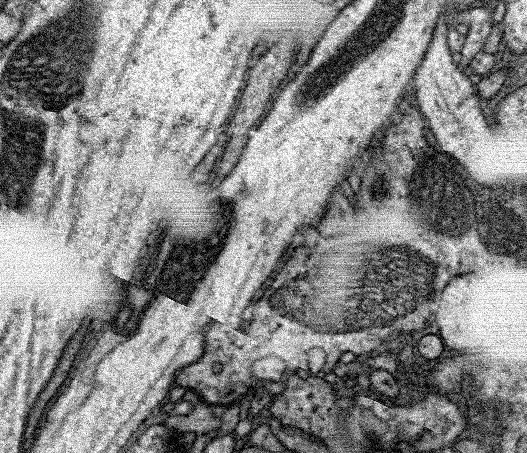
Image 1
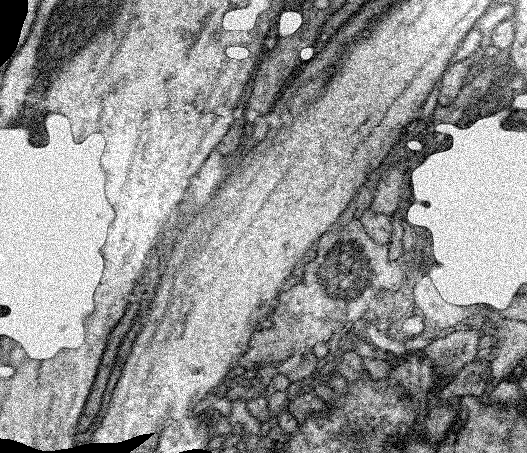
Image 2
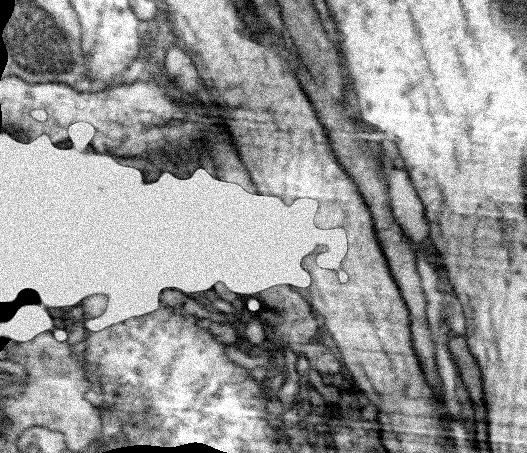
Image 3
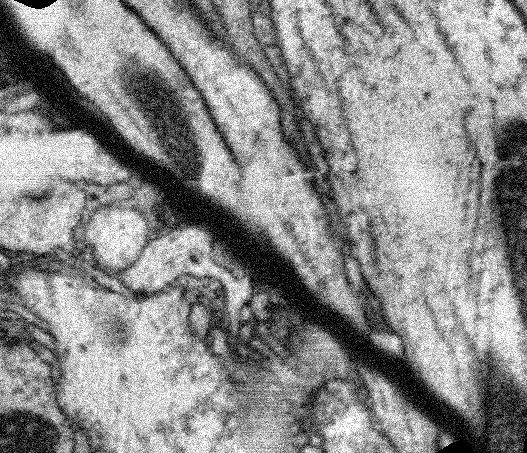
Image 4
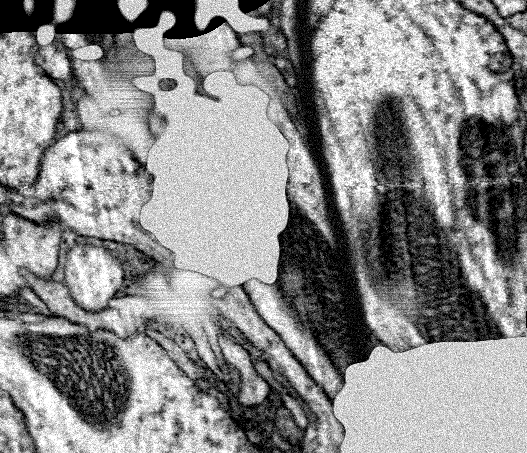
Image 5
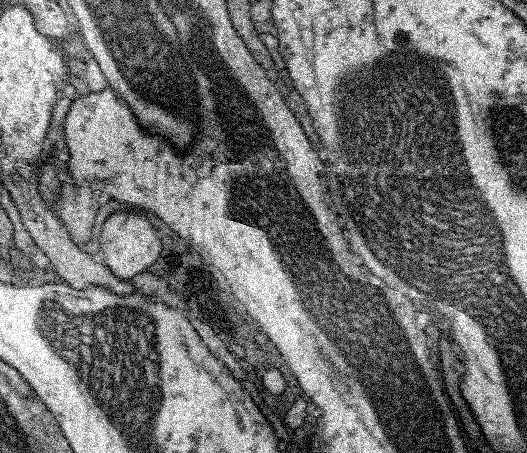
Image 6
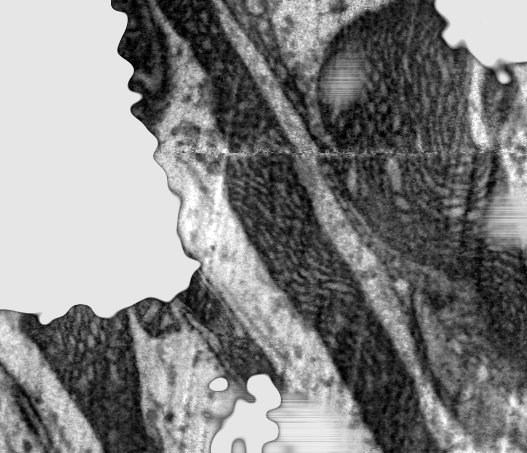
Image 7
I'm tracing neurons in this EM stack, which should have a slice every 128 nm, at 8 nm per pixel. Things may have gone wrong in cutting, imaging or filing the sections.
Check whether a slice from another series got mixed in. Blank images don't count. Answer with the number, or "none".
none

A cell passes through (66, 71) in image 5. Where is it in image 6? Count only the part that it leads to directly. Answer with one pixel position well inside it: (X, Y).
(50, 19)

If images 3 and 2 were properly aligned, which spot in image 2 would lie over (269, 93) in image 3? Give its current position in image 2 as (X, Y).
(366, 93)

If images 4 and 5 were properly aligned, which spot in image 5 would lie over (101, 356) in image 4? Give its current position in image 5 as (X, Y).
(85, 409)

